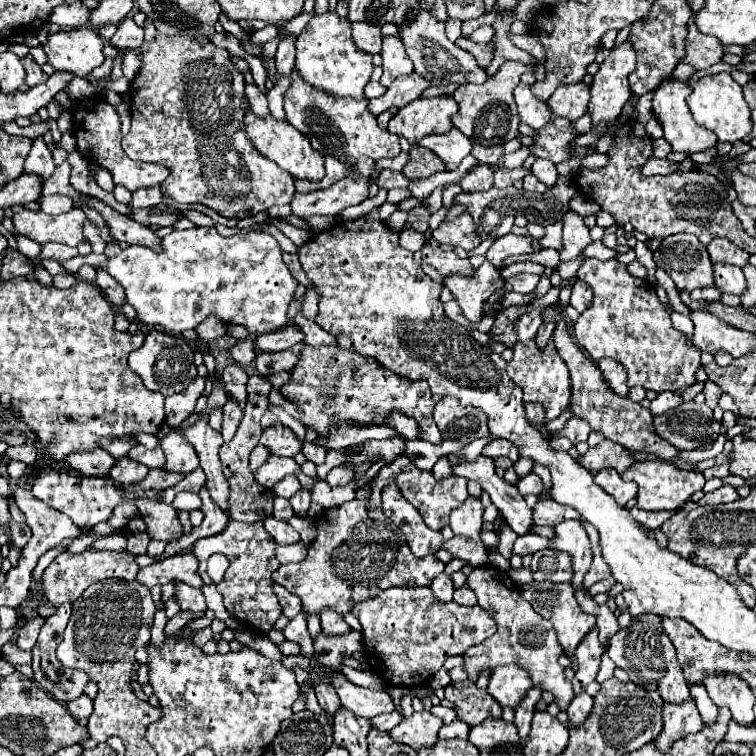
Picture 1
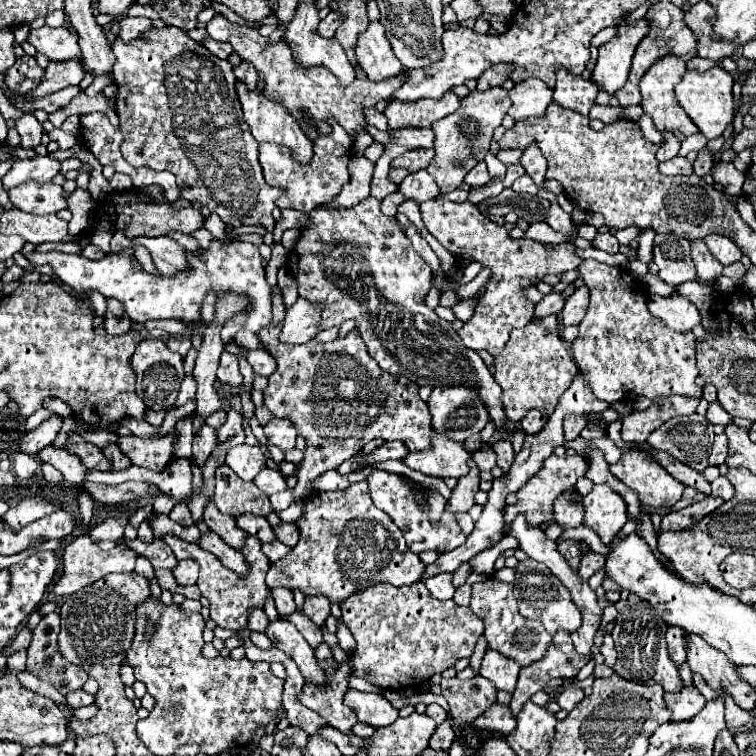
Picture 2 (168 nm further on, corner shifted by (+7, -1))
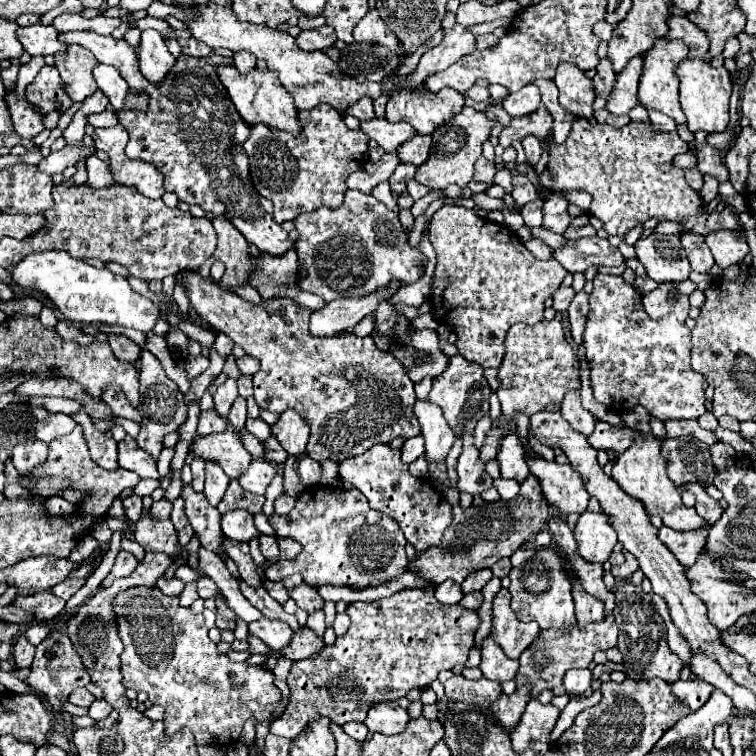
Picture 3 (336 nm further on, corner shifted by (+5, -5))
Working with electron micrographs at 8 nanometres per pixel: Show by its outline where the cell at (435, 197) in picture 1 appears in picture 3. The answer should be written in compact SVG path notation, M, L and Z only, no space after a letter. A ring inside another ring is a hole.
M463 107L447 125L435 129L431 157L417 169L415 181L433 187L445 189L449 185L465 187L473 179L475 161L481 157L481 145L489 139L491 129L497 121L489 119L485 111L475 111L473 107Z

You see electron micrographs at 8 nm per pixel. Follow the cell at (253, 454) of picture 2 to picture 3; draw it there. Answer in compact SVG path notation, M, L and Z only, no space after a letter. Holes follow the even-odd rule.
M233 429L199 437L191 449L203 459L217 461L231 479L239 479L253 459Z

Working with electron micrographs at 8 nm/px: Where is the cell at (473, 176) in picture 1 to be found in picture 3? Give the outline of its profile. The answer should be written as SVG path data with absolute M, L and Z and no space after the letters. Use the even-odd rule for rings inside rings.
M481 157L477 163L475 163L475 181L483 181L483 183L493 183L493 177L495 177L495 163L487 161L485 157Z

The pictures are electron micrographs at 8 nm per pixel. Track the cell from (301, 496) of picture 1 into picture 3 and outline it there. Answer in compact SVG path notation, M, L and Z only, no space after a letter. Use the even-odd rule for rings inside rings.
M183 269L175 275L175 281L183 285L191 307L197 315L207 321L217 331L229 335L235 343L239 343L247 355L261 361L261 371L253 375L253 389L255 401L261 409L279 413L287 409L295 409L309 425L311 437L307 443L307 455L315 461L343 461L353 455L361 455L371 449L375 443L391 443L397 437L411 439L421 433L419 421L415 419L413 405L415 405L415 389L413 381L403 371L403 365L395 361L387 351L381 351L373 337L357 337L353 333L341 333L339 337L311 337L307 333L307 317L311 309L303 309L295 305L291 299L273 297L263 301L261 305L251 305L249 301L241 299L235 293L223 293L217 283L209 281L207 277L199 275L197 271Z

